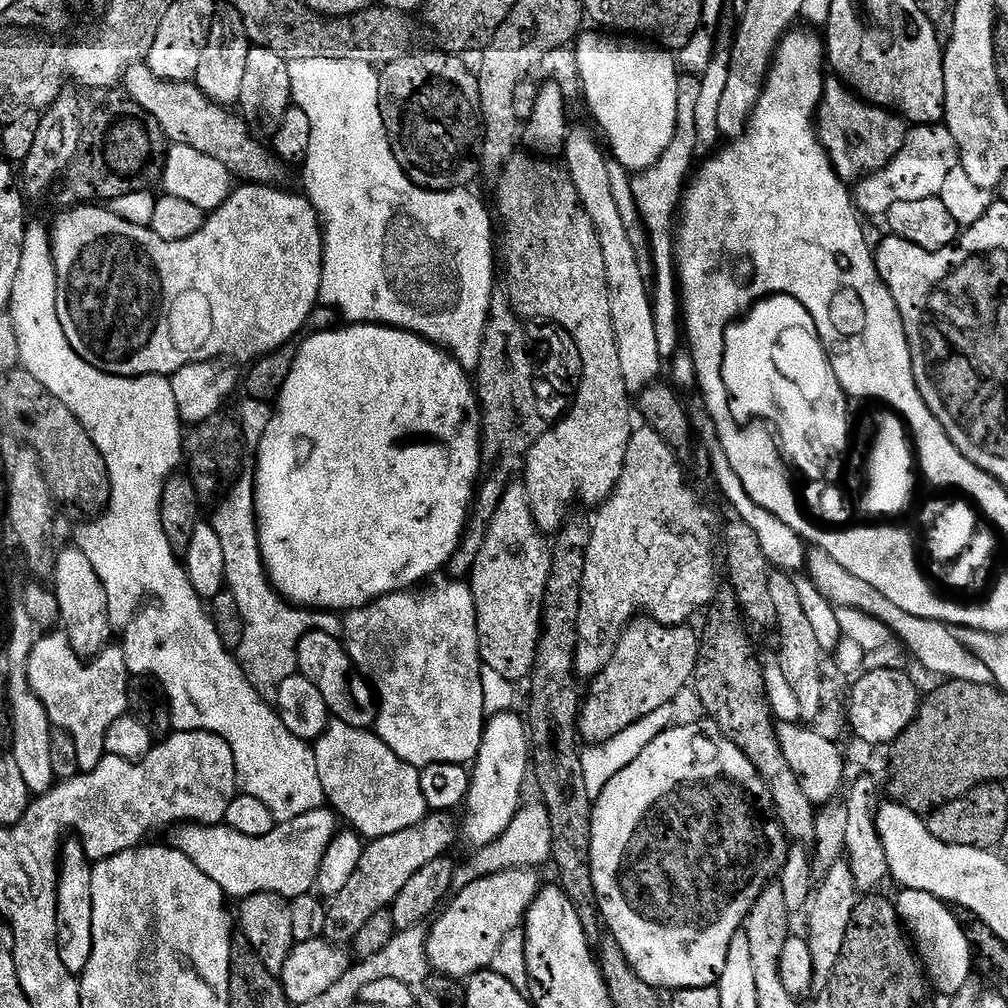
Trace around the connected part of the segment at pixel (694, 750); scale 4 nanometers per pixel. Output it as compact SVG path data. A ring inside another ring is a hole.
M701 718L693 724L677 723L667 728L626 770L614 774L606 786L599 789L592 806L592 837L590 838L590 866L594 874L594 890L596 901L600 903L600 915L603 923L620 946L630 962L630 966L650 987L657 990L672 988L710 988L719 981L722 966L726 966L726 950L730 950L730 942L736 932L741 931L754 902L762 894L767 884L773 883L783 870L787 860L790 840L785 835L783 825L777 819L775 804L766 782L760 777L754 762L747 757L734 742L730 741L716 728L714 721Z

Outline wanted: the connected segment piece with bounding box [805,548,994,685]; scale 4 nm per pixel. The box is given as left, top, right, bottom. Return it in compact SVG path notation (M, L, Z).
M814 548L807 553L805 567L813 584L824 597L834 602L835 607L854 608L881 621L891 630L896 640L899 639L908 646L913 656L928 671L940 675L940 678L978 682L979 685L994 683L991 670L955 639L951 627L943 621L918 618L917 615L899 609L884 594L875 590L874 586L854 577L849 571L843 570L842 566L834 561L834 558L820 549Z

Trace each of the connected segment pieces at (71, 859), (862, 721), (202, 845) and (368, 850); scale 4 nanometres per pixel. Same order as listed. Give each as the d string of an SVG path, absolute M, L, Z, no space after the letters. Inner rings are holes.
M79 839L63 841L60 849L58 871L60 877L56 883L56 941L62 958L62 966L74 974L83 974L90 962L92 953L92 870L93 861L90 852Z
M879 668L865 670L851 681L847 694L847 723L853 737L862 738L875 746L891 745L910 726L920 709L922 692L916 689L916 684L907 676L907 671L899 668Z
M325 806L317 812L302 814L302 818L277 823L262 837L247 837L227 826L185 824L175 829L174 846L186 854L206 878L214 878L225 897L243 898L265 892L293 898L315 889L322 858L337 831L338 817L331 807Z
M429 811L422 822L406 826L406 830L398 830L398 834L386 834L386 838L367 841L358 870L354 870L350 882L346 882L342 894L331 897L327 905L323 939L341 946L351 945L358 930L362 930L374 914L391 909L406 882L410 882L422 866L430 866L430 862L447 857L456 836L458 840L458 820L454 817L452 812Z

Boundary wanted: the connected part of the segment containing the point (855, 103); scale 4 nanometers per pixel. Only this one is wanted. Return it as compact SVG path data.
M832 78L825 83L824 97L820 100L820 111L816 113L816 133L820 135L822 146L828 152L830 162L836 167L840 179L845 182L859 182L871 172L885 168L897 156L906 142L910 128L903 116L875 104L851 91L839 78Z

